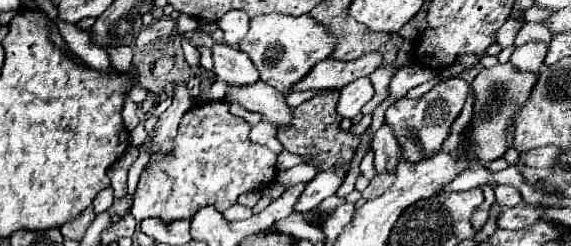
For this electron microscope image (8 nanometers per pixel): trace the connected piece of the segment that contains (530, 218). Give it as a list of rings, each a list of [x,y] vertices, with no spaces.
[[[513,206],[503,210],[497,216],[497,228],[505,228],[505,230],[521,230],[527,228],[531,224],[535,224],[539,220],[543,210],[535,210],[531,206]]]

